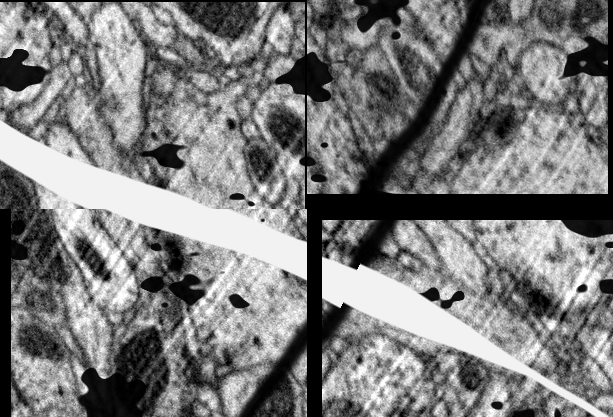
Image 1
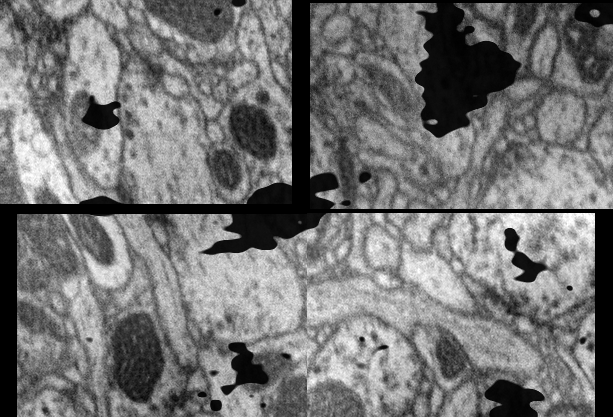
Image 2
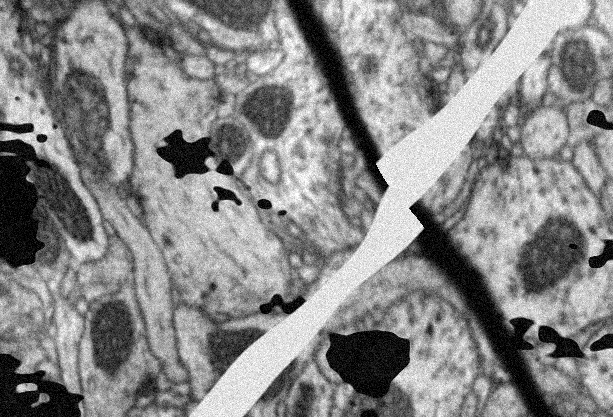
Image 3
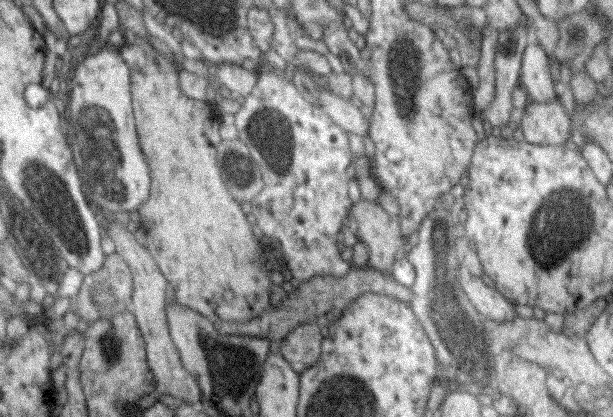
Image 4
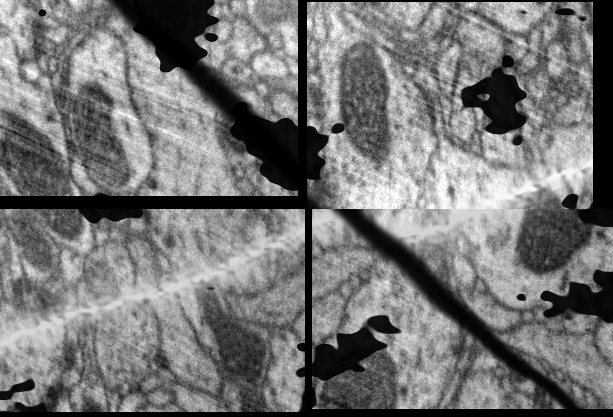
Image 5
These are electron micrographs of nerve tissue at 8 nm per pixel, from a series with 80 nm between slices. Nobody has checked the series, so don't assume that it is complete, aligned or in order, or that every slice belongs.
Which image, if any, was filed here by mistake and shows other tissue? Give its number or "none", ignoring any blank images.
none

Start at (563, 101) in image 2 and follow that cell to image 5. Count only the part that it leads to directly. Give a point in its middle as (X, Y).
(502, 145)

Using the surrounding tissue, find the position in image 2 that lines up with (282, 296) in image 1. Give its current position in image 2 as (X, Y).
(274, 277)

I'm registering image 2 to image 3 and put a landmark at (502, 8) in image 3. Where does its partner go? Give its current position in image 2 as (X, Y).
(534, 12)

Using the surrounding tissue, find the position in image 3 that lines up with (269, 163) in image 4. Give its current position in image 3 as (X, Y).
(260, 132)

